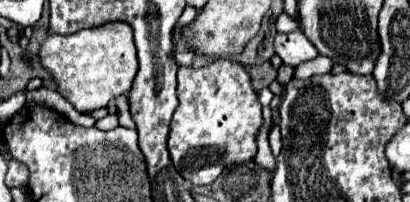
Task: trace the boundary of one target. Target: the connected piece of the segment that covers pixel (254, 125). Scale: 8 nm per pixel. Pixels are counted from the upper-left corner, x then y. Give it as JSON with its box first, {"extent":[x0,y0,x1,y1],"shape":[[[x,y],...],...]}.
{"extent":[167,59,263,185],"shape":[[[213,59],[203,67],[181,67],[177,81],[179,107],[171,119],[167,149],[181,177],[193,185],[209,185],[227,167],[253,159],[263,117],[247,69],[231,59]]]}

